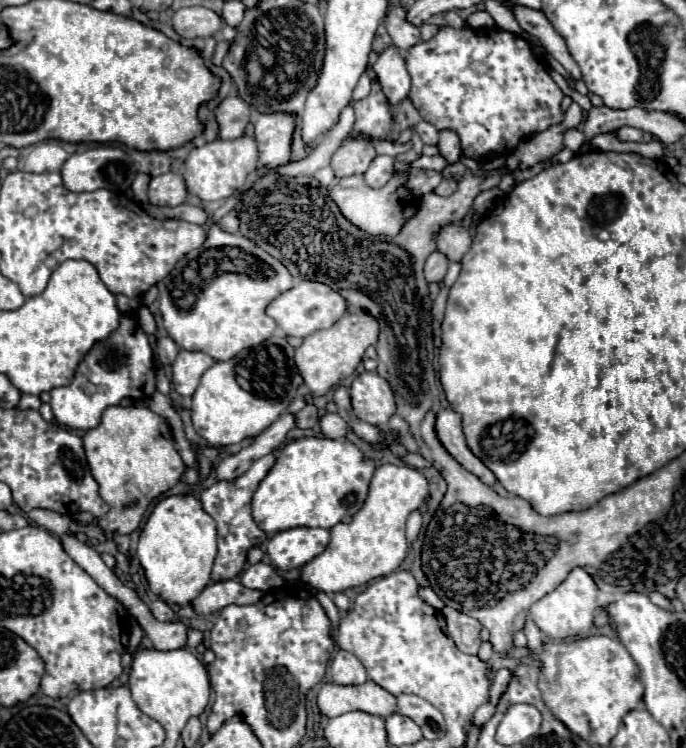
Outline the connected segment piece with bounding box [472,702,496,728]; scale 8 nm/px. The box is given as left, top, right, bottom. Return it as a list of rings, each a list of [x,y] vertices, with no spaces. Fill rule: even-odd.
[[[486,702],[486,704],[482,704],[476,712],[474,712],[474,718],[472,718],[472,722],[480,728],[480,726],[484,726],[490,718],[492,718],[492,714],[494,714],[494,704],[490,704],[490,702]]]

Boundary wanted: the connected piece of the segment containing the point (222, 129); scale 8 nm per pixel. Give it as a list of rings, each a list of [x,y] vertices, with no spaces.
[[[224,98],[216,108],[216,122],[218,122],[218,138],[232,140],[244,134],[246,124],[250,122],[250,106],[242,104],[236,98]]]

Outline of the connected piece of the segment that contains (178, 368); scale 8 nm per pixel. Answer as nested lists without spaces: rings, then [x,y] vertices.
[[[180,350],[174,364],[172,364],[172,382],[174,390],[182,396],[192,396],[198,388],[198,380],[202,378],[202,372],[210,368],[214,360],[204,352],[188,352]]]

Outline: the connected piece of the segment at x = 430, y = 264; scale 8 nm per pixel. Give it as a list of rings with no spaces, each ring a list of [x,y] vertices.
[[[432,252],[426,260],[426,266],[424,266],[424,274],[426,274],[426,282],[442,282],[446,270],[448,270],[448,260],[446,256],[442,256],[440,252]]]

